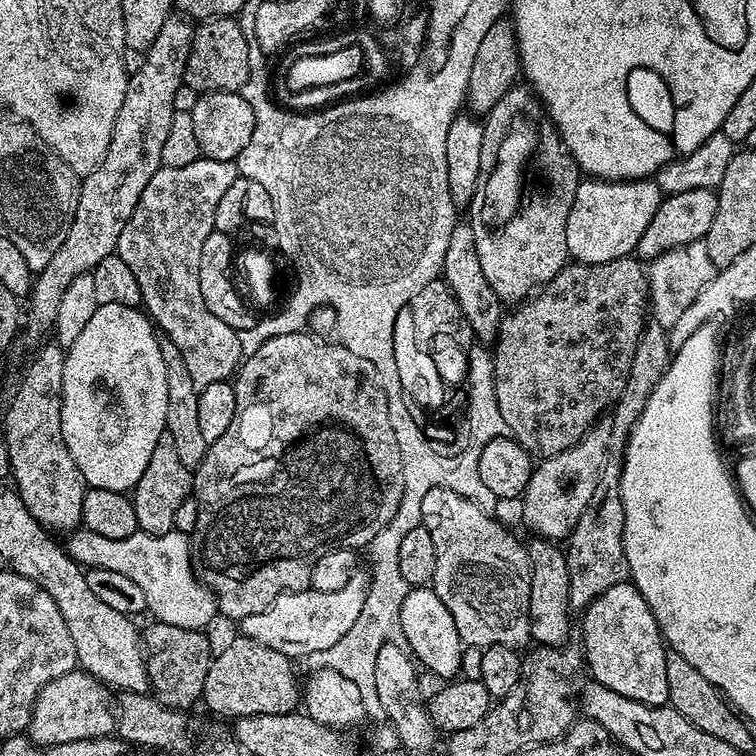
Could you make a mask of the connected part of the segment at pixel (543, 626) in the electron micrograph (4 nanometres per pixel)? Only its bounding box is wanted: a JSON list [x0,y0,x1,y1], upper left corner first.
[527,538,572,648]

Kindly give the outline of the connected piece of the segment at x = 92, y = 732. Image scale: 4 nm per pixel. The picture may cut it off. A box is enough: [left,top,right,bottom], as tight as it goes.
[26,670,116,748]

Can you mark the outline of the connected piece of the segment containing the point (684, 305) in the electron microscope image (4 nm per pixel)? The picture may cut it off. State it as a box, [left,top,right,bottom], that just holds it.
[647,240,717,330]

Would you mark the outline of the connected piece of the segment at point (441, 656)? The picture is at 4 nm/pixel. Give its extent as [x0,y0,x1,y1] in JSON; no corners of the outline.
[401,586,465,677]

